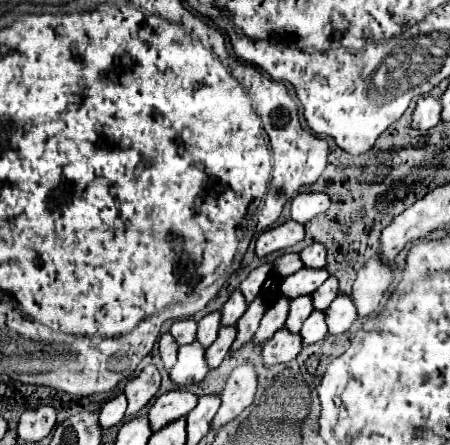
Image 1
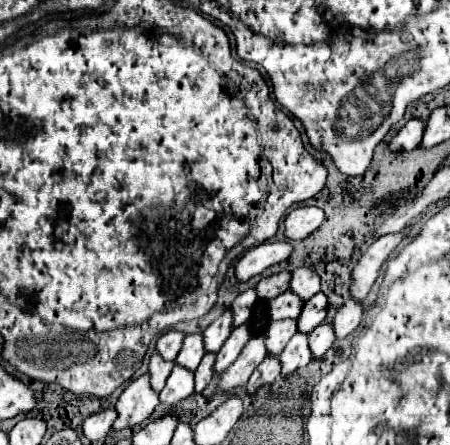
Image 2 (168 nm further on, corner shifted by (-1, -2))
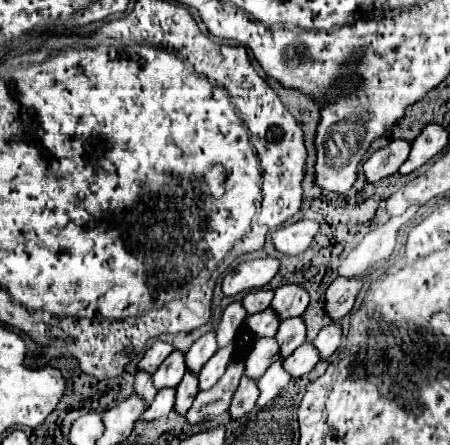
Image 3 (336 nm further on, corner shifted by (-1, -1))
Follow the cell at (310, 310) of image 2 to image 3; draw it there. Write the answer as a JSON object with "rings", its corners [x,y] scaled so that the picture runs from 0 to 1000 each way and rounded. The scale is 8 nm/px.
{"rings":[[[669,712],[633,717],[611,753],[620,771],[620,802],[642,802],[664,775],[678,771],[678,726]]]}

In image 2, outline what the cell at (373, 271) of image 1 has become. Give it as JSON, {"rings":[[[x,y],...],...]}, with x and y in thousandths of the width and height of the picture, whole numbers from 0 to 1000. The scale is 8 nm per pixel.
{"rings":[[[771,674],[767,688],[758,688],[758,697],[753,697],[753,701],[744,706],[744,715],[740,715],[744,751],[749,751],[753,764],[789,746],[789,737],[793,737],[793,733],[802,728],[802,719],[807,719],[807,701],[811,701],[807,679]]]}

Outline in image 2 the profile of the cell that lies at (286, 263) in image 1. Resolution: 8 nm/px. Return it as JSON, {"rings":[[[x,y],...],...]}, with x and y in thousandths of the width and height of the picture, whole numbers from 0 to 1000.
{"rings":[[[616,611],[616,616],[589,620],[589,625],[571,638],[571,661],[576,661],[576,670],[602,674],[602,670],[620,665],[624,656],[633,656],[633,652],[642,647],[642,625],[647,625],[647,611]]]}

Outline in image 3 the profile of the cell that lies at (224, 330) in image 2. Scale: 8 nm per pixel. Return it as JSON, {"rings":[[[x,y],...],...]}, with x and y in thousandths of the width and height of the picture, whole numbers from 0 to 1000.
{"rings":[[[456,748],[447,762],[438,762],[424,784],[411,793],[411,825],[420,838],[442,838],[447,825],[464,811],[464,802],[482,789],[482,771],[478,771],[478,753],[473,748]]]}

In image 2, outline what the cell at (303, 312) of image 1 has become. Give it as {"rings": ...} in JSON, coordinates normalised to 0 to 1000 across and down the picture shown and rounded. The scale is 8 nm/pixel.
{"rings":[[[633,719],[633,724],[602,724],[593,733],[593,791],[607,800],[620,800],[624,787],[638,778],[642,760],[660,746],[660,719]]]}

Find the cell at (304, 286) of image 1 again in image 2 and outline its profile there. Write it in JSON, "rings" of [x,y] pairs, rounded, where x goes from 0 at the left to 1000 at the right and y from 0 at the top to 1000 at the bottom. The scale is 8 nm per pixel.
{"rings":[[[633,652],[633,661],[620,661],[616,670],[598,674],[598,710],[602,719],[629,719],[629,715],[664,715],[673,697],[669,670],[651,661],[651,652]]]}

